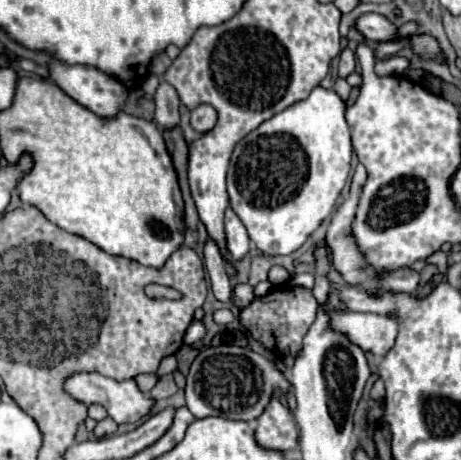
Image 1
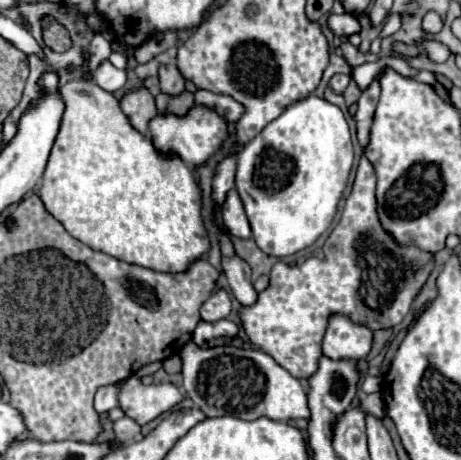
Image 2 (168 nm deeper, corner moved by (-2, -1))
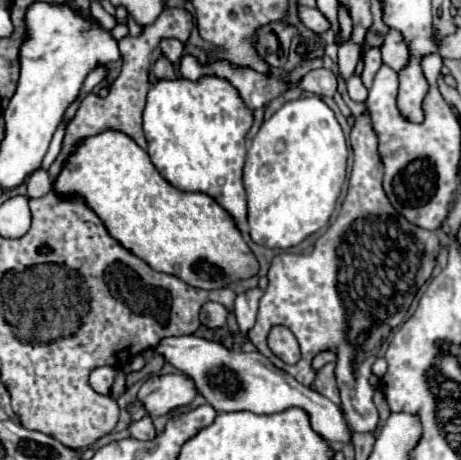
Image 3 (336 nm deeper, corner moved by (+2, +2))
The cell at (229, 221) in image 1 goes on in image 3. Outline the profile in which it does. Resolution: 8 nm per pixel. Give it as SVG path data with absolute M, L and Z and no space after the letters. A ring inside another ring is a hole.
M204 77L200 81L158 81L146 99L144 107L144 133L148 139L148 155L154 167L176 189L196 191L202 189L210 195L230 217L242 225L246 223L246 193L242 187L242 167L246 159L246 133L252 125L252 113L240 101L236 89L218 77Z

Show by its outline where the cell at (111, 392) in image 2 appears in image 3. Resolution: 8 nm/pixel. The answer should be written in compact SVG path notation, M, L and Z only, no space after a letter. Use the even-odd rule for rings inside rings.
M98 367L90 373L90 385L96 393L100 395L110 395L112 389L112 381L114 381L116 369L114 367Z

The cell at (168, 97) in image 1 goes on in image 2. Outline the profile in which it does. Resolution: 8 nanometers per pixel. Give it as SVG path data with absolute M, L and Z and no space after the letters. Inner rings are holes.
M176 64L160 66L158 76L160 76L162 92L166 92L166 94L180 94L184 90L184 78L180 76L180 70L176 68Z

